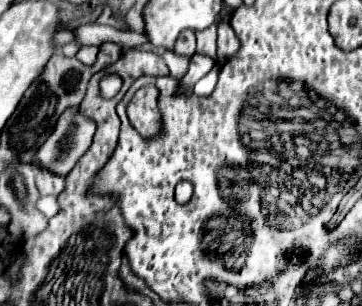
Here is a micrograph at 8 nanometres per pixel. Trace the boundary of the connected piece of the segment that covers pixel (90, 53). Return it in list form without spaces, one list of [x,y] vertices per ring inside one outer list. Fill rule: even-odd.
[[[82,46],[76,54],[76,58],[80,62],[86,62],[86,64],[92,64],[96,60],[96,54],[98,54],[98,46]]]

